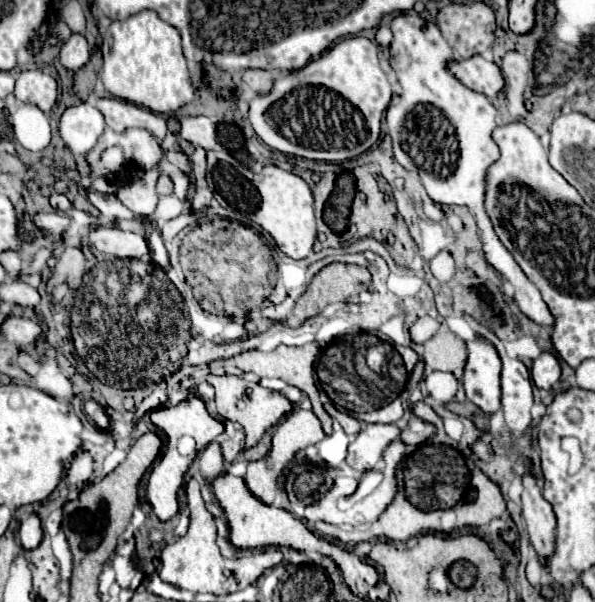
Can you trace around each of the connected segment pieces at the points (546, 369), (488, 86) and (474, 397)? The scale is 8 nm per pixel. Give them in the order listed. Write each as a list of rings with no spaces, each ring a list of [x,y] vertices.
[[[541,353],[531,367],[531,377],[535,381],[535,385],[543,391],[551,391],[553,385],[559,381],[561,377],[561,367],[555,355],[551,353]]]
[[[473,55],[469,59],[453,59],[447,63],[447,69],[469,89],[495,97],[503,89],[503,77],[499,67],[493,61]]]
[[[483,339],[467,343],[467,349],[469,359],[463,375],[467,399],[473,401],[485,415],[493,415],[501,409],[501,359],[495,347],[487,345]]]

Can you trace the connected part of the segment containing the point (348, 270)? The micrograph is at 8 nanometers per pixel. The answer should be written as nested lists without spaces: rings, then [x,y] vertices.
[[[343,263],[327,265],[313,277],[311,285],[297,301],[295,311],[289,317],[287,325],[299,327],[307,319],[319,315],[329,303],[337,303],[347,297],[359,295],[365,283],[371,283],[371,273],[367,267],[343,265]]]

